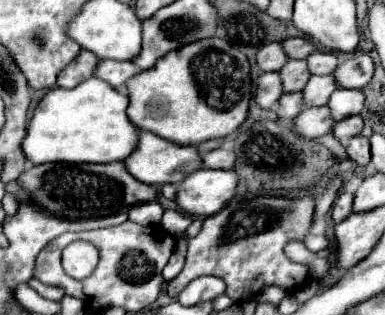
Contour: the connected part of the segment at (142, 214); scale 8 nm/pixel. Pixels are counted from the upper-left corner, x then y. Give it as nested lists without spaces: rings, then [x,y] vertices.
[[[154,200],[154,202],[144,202],[144,204],[132,206],[128,212],[128,218],[140,226],[152,226],[152,224],[160,222],[162,214],[164,214],[162,206]]]

